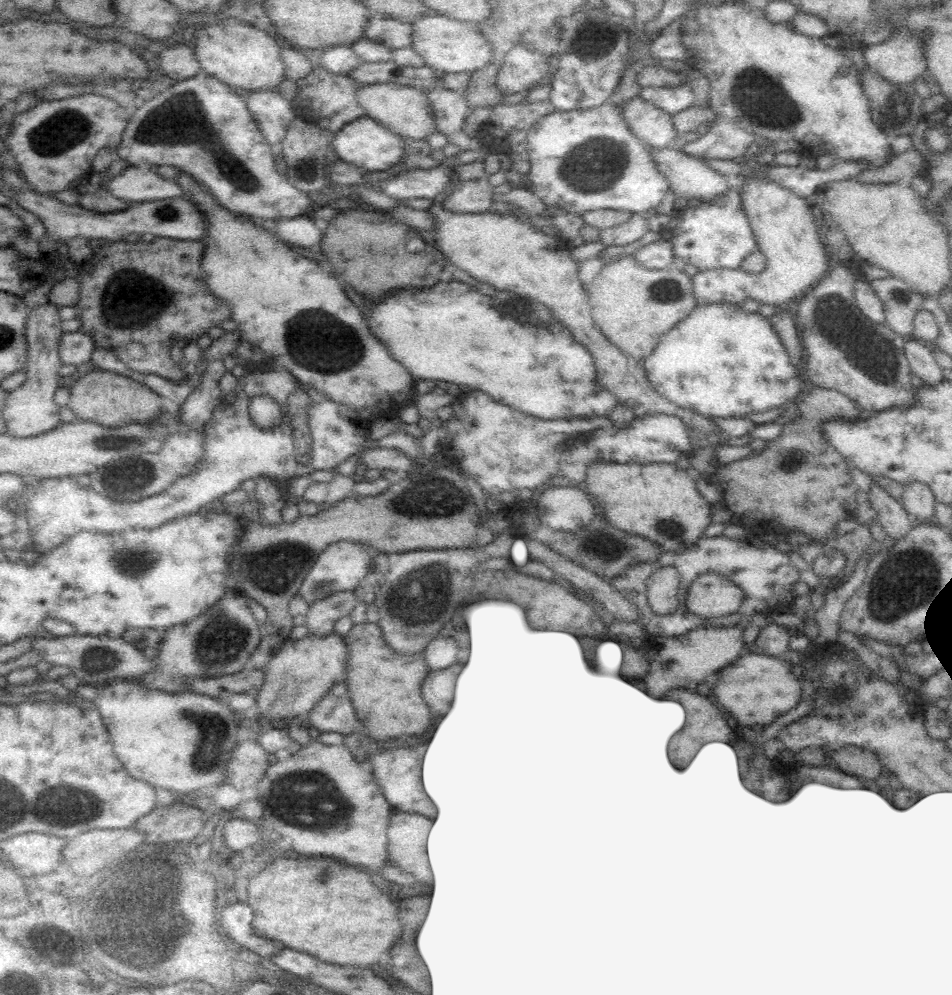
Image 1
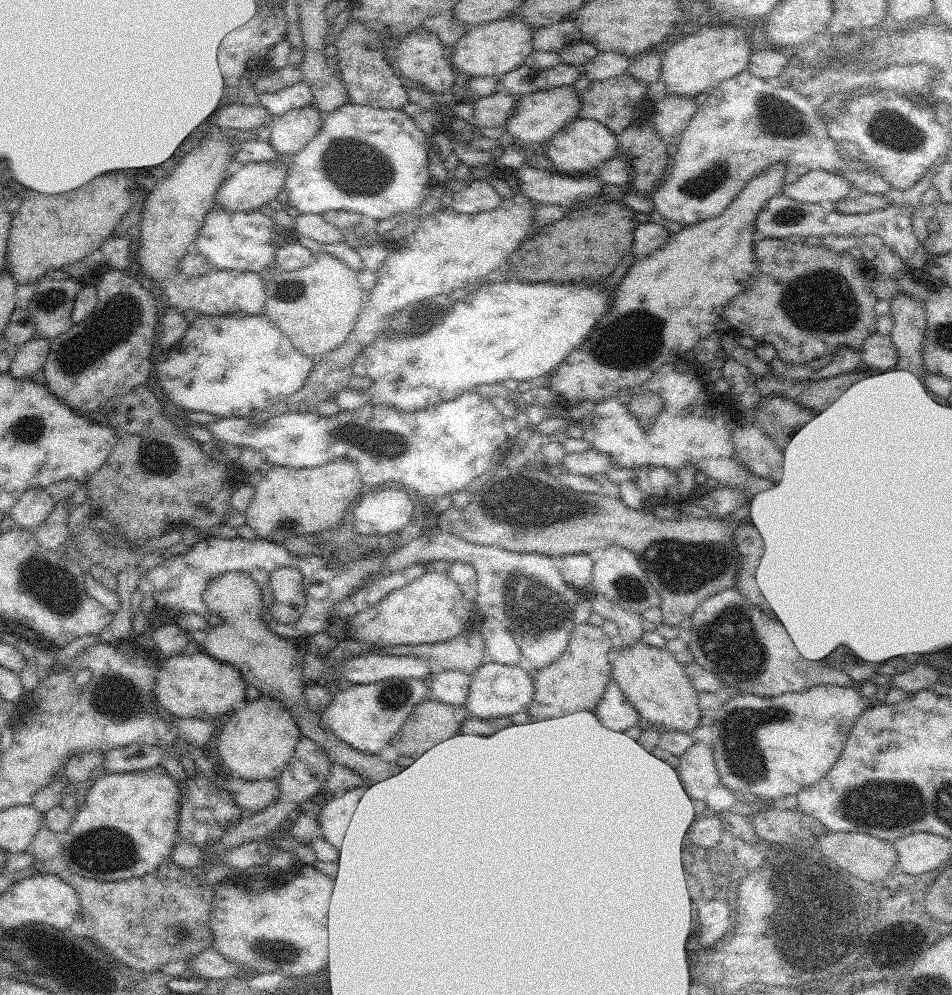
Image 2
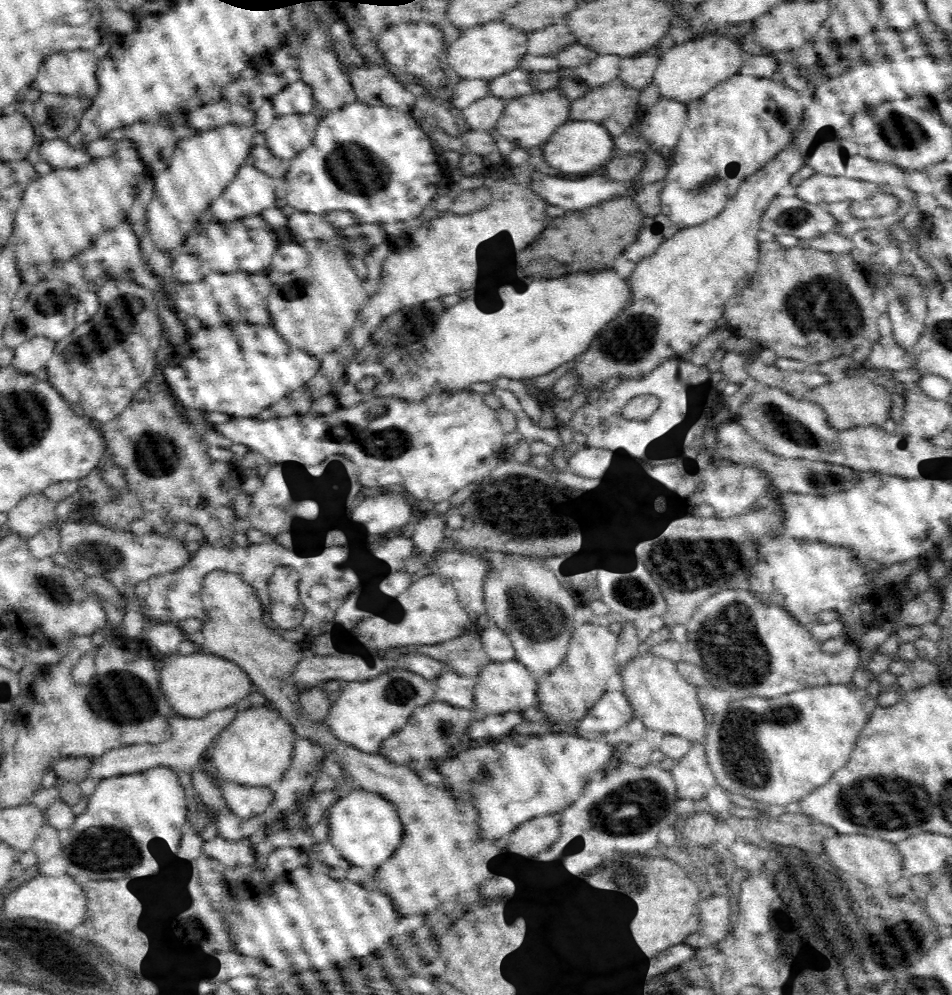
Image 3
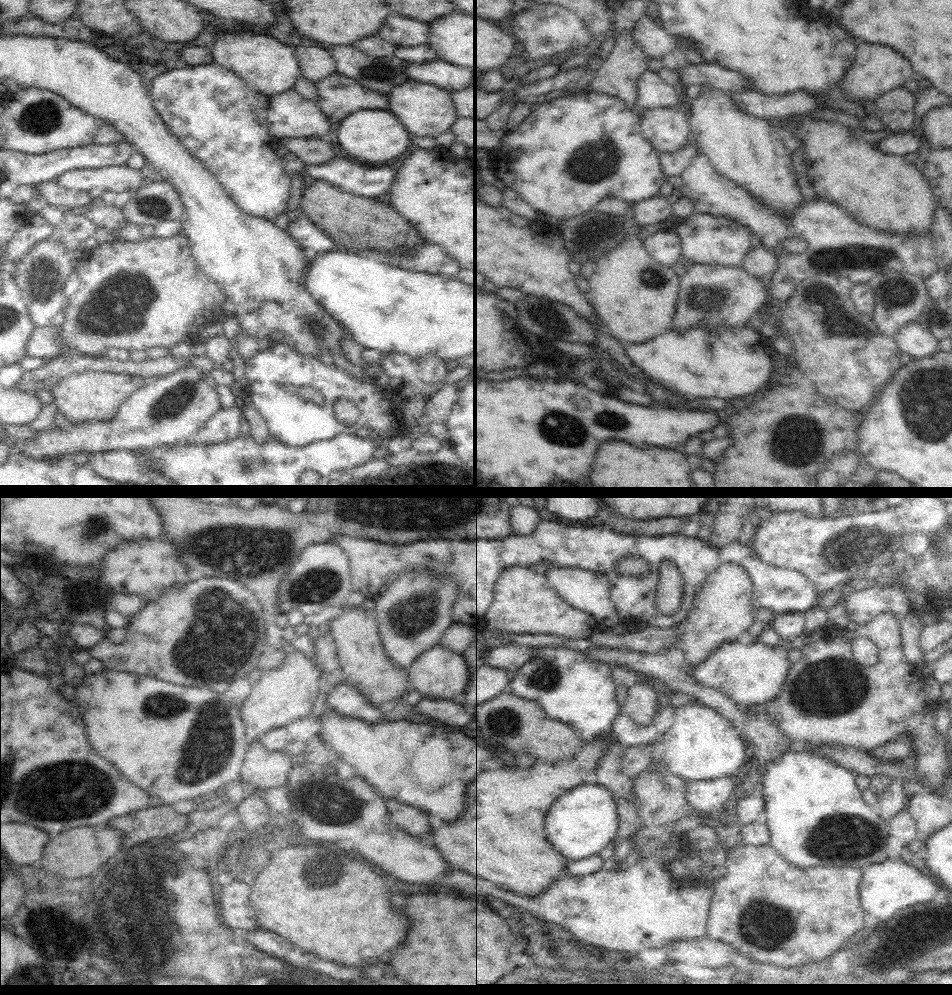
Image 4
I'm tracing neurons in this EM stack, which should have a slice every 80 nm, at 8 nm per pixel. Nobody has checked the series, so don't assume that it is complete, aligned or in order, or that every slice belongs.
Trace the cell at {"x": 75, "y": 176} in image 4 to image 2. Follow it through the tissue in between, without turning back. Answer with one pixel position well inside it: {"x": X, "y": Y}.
{"x": 812, "y": 186}

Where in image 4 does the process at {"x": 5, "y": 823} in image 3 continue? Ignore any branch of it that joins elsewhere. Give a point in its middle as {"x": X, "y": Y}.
{"x": 930, "y": 811}

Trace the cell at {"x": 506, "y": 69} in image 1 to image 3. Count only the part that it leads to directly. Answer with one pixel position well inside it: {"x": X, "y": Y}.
{"x": 414, "y": 48}

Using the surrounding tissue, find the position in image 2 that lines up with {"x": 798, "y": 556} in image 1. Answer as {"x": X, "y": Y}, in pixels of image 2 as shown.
{"x": 153, "y": 556}

